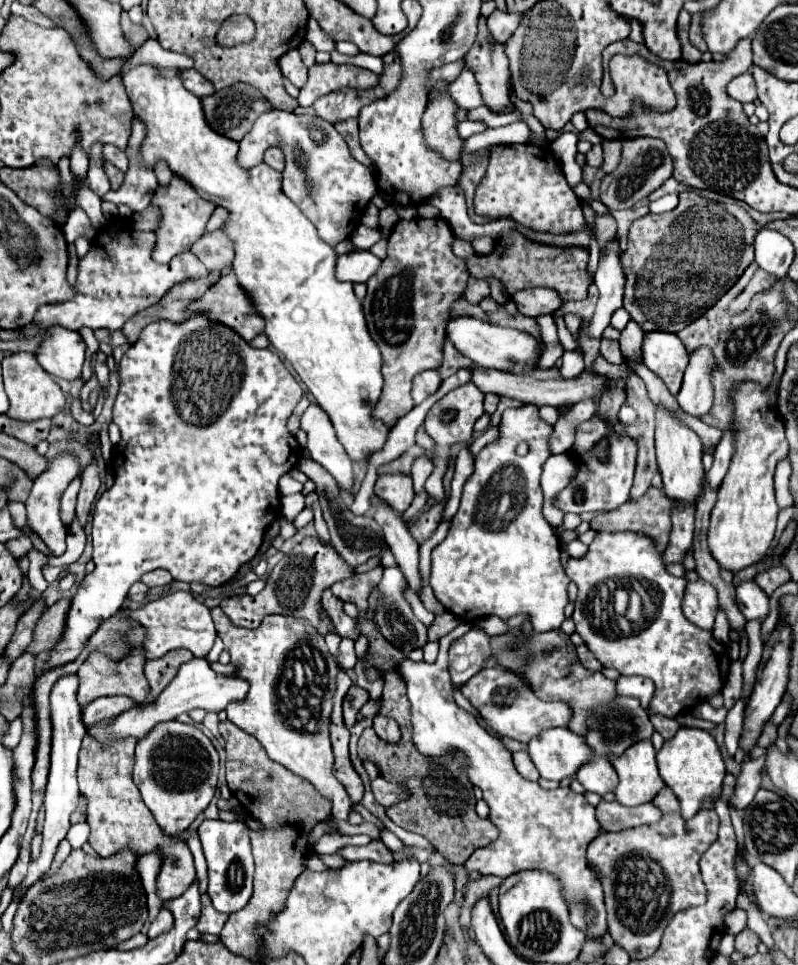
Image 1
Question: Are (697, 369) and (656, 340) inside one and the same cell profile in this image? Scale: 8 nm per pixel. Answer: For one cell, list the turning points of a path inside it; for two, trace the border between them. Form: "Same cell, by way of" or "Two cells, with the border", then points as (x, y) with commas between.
Two cells, with the border (676, 396), (679, 392), (679, 389), (681, 388), (684, 372), (686, 366), (688, 365), (690, 354)

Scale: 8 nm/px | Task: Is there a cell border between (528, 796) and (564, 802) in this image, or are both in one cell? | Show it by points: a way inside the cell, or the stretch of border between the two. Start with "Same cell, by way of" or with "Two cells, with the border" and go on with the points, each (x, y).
Same cell, by way of (546, 806)

